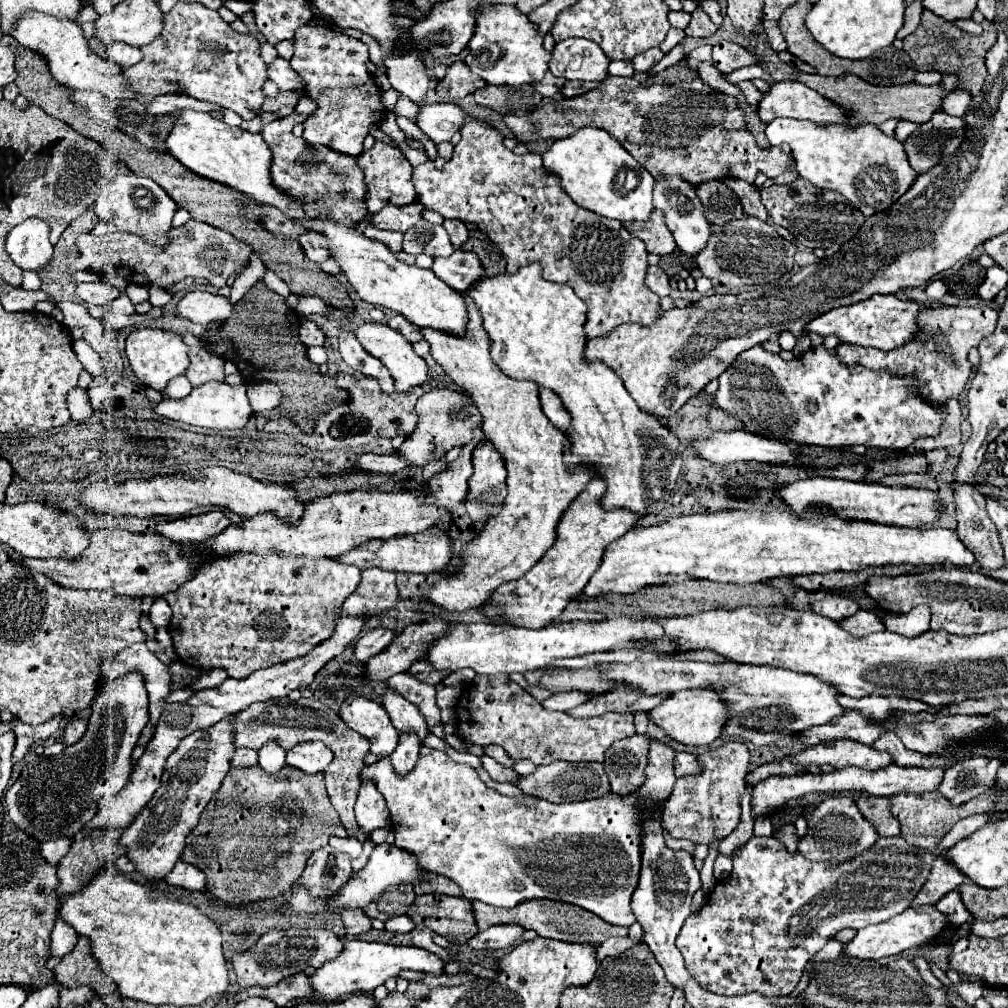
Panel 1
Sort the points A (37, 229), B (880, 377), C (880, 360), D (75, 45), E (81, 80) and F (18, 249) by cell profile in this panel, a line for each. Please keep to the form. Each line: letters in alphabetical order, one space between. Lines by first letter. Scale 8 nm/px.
A F
B
C
D E

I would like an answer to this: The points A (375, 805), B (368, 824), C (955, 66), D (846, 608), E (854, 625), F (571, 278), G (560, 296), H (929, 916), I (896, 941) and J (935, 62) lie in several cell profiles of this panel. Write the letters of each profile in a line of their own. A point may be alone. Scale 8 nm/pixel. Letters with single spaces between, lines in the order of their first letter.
A B
C J
D
E
F
G
H I

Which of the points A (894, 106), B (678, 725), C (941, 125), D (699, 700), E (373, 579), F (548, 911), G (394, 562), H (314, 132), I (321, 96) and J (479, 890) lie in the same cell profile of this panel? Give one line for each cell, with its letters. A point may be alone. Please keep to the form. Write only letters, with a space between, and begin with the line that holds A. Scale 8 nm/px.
A
B D
C
E
F
G
H I
J

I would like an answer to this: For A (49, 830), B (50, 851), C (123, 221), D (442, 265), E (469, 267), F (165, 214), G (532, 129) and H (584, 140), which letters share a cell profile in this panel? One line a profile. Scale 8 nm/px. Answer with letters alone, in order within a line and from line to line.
A
B
C F
D E
G
H

